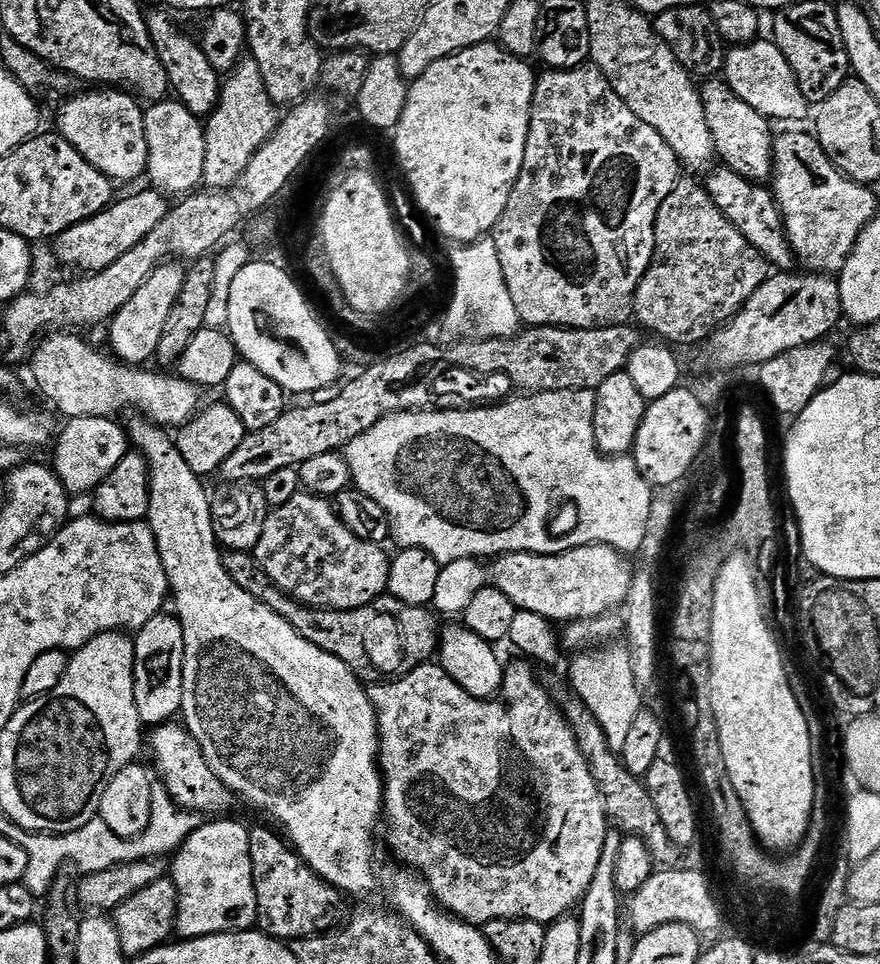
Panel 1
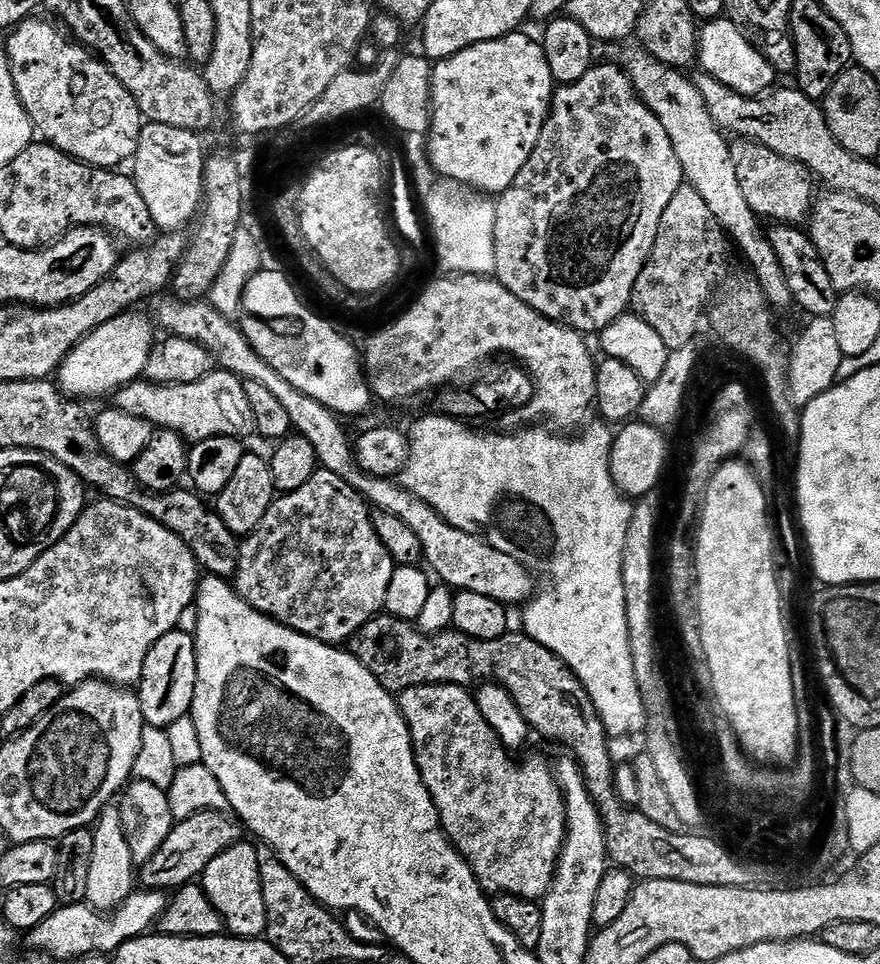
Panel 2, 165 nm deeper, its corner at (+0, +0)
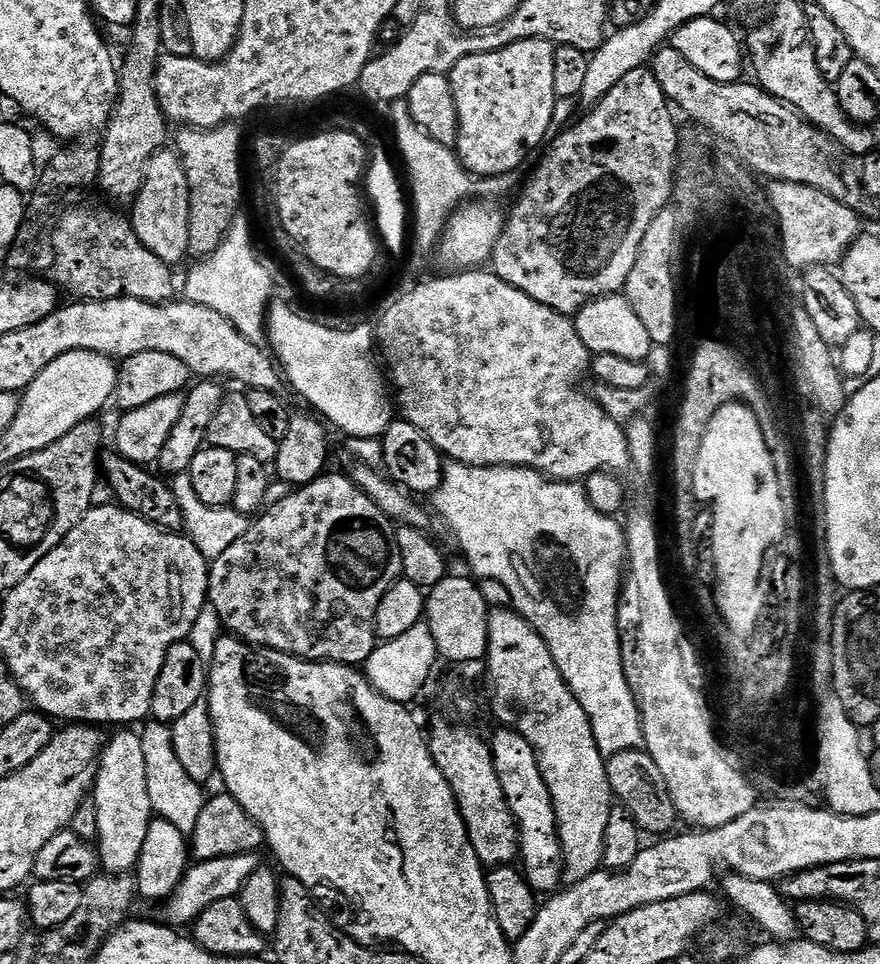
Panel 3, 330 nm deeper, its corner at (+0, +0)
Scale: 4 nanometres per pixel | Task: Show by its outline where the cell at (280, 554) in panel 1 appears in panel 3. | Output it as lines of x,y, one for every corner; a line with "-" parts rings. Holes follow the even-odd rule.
323,474
304,487
289,491
276,505
265,507
251,521
249,528
232,546
223,551
222,556
211,561
208,570
208,599
207,603
218,610
221,625
237,640
255,646
257,649
269,648
275,652
285,652
296,656
299,660
314,660
330,664
346,664
362,666
375,650
378,637
375,628
375,614
378,613
379,603
387,591
397,581
402,573
402,558
398,554
398,542
394,531
393,521
389,520
378,506
374,506
371,498
361,490
347,475
329,476

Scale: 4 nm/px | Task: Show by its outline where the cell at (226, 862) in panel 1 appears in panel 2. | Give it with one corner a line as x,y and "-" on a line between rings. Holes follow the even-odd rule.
242,840
221,851
200,875
200,885
223,918
225,931
235,939
259,939
265,933
266,906
261,894
257,847

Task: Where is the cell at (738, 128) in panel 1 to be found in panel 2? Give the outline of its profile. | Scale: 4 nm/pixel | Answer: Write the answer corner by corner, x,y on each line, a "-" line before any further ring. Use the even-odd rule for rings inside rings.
744,142
739,146
741,148
737,147
732,153
732,161
736,163
738,182
750,210
764,222
772,220
777,225
803,225
811,217
814,207
813,177
800,164
774,154
774,150
766,146
755,142

